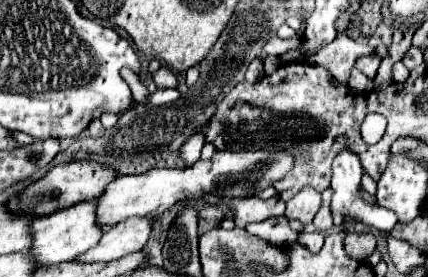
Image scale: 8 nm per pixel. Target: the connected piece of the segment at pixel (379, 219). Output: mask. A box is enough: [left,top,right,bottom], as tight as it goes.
[332,147,398,229]

